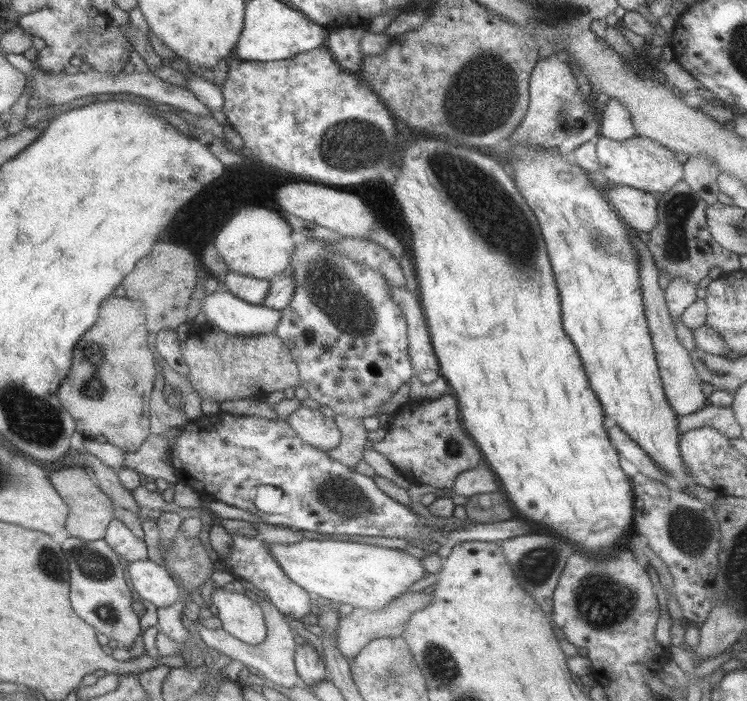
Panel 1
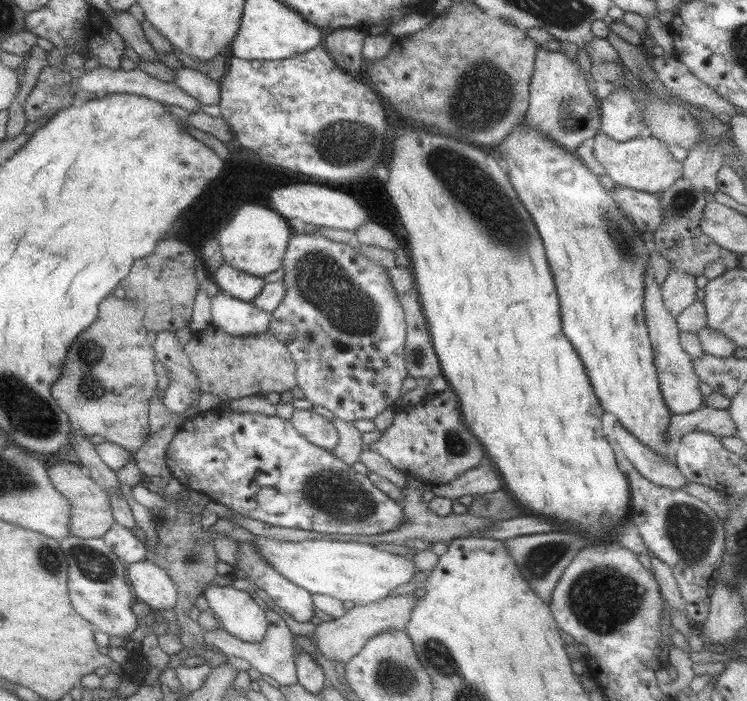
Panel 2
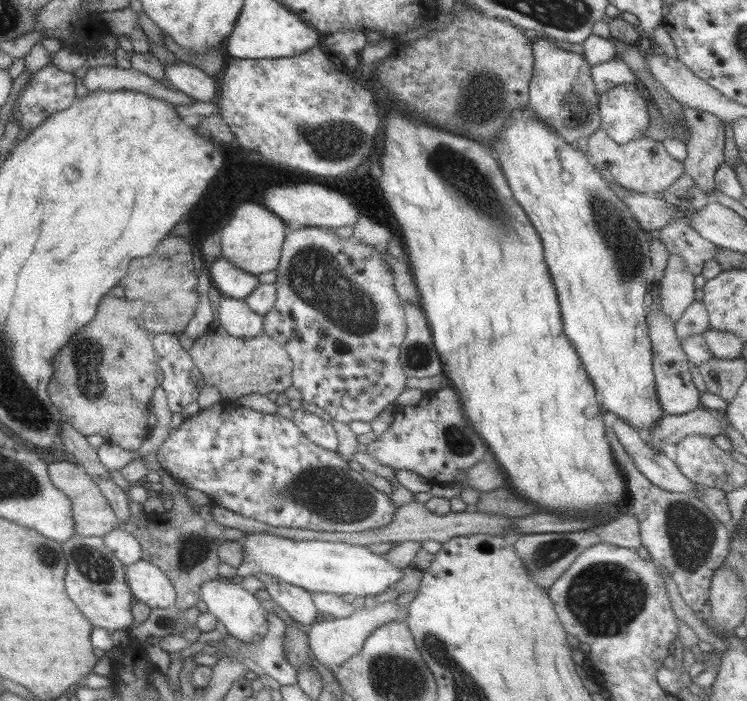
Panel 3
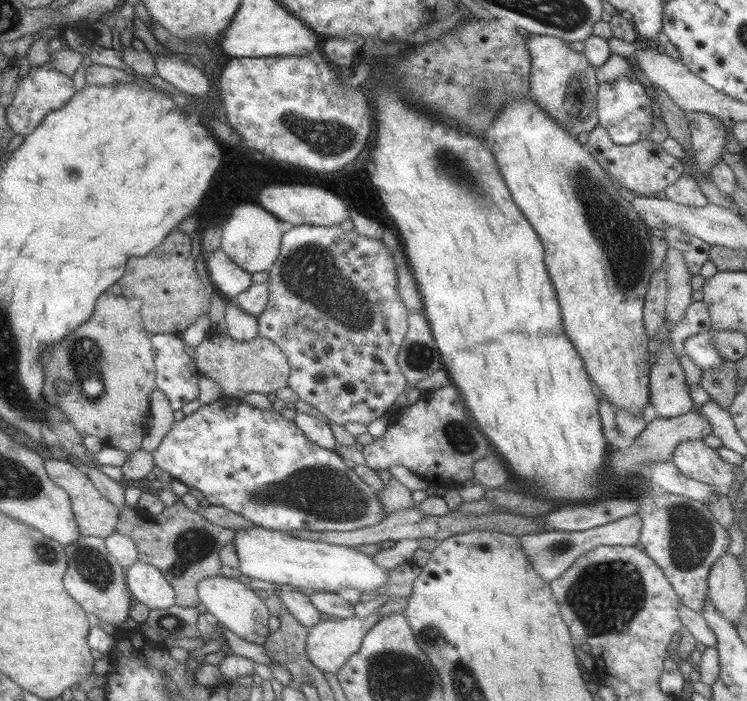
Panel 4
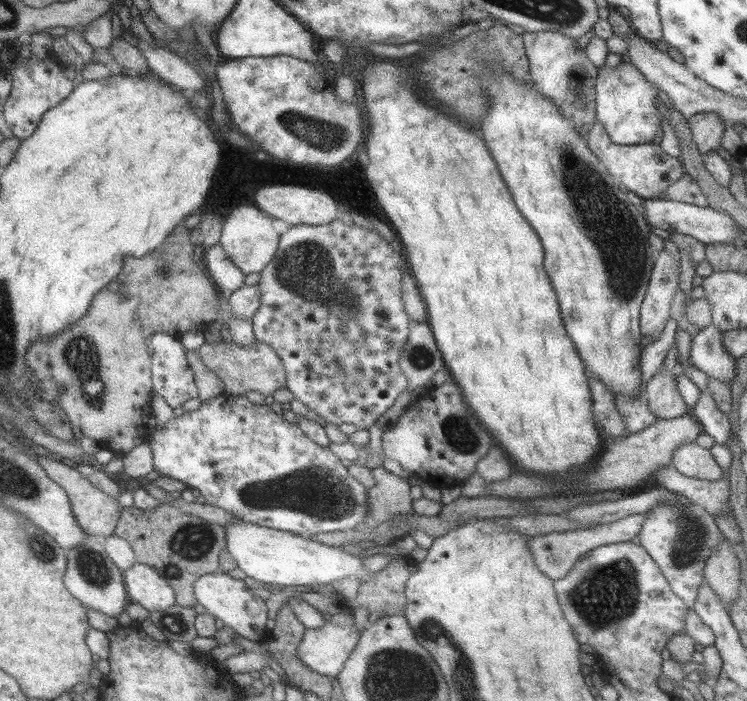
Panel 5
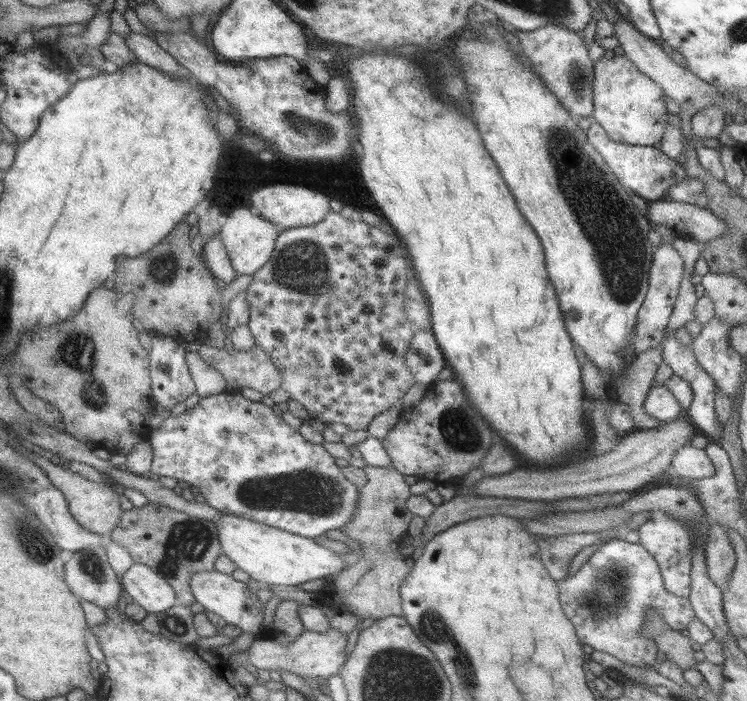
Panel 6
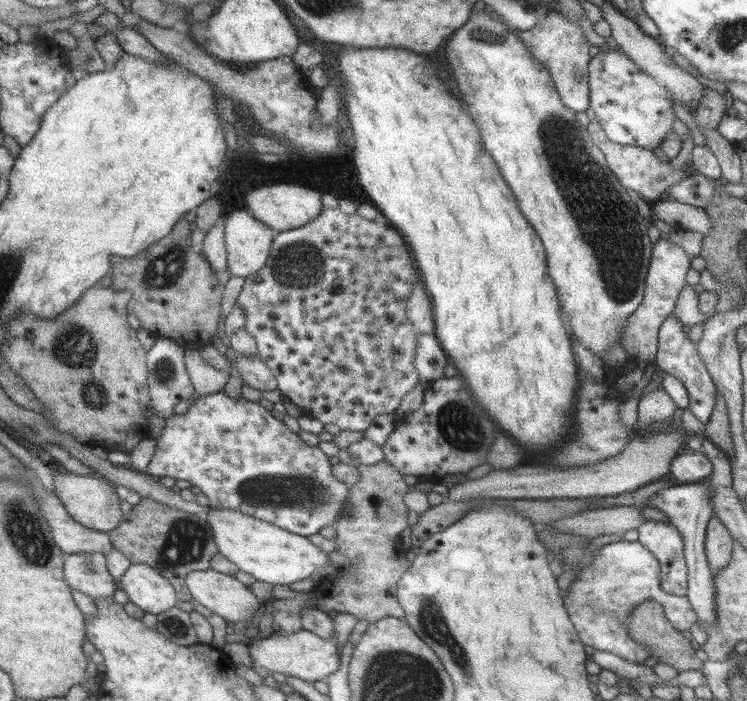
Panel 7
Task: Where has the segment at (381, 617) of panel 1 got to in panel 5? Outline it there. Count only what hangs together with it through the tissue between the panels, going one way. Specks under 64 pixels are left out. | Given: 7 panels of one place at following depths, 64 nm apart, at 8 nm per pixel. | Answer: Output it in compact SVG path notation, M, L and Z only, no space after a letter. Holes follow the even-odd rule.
M325 622L321 628L308 629L298 646L301 662L313 672L336 678L358 645L361 633L356 623L335 626Z

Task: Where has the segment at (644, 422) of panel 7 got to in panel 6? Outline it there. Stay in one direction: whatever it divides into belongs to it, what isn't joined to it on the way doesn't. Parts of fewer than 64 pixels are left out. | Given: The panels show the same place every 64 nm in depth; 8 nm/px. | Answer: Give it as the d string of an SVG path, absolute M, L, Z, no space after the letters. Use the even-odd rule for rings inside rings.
M667 326L664 330L664 339L661 341L662 361L666 362L666 364L672 368L674 375L678 375L690 382L694 394L693 402L684 410L682 405L680 405L679 401L675 398L675 395L666 387L666 382L662 384L655 383L650 387L646 401L644 402L644 412L665 422L676 420L680 417L678 414L686 412L686 416L692 423L698 426L700 430L704 430L708 436L712 436L712 438L718 440L721 436L720 430L722 430L722 427L720 427L720 423L718 423L718 417L716 417L715 411L715 390L717 387L710 374L698 364L696 354L694 354L694 350L691 346L682 344L682 340L680 340L676 334L677 331L670 330L670 326Z

